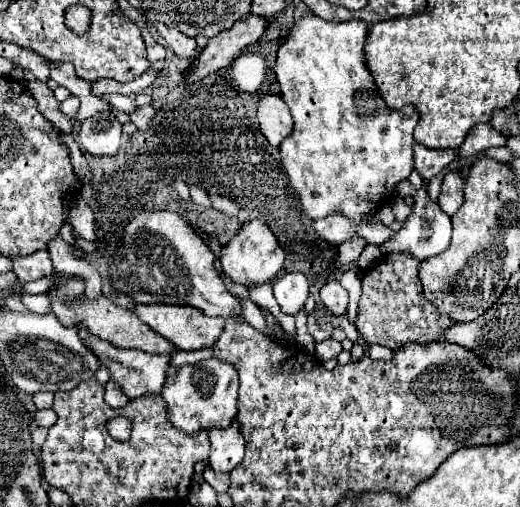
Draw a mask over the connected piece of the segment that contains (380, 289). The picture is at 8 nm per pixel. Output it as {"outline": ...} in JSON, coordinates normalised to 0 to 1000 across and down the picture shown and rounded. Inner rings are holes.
{"outline":[[[771,501],[771,521],[725,521],[702,536],[698,580],[690,592],[690,615],[683,631],[683,647],[698,675],[767,690],[787,675],[825,679],[848,671],[852,659],[871,639],[879,639],[871,627],[848,619],[840,604],[813,584],[806,525],[810,525],[806,509]]]}

